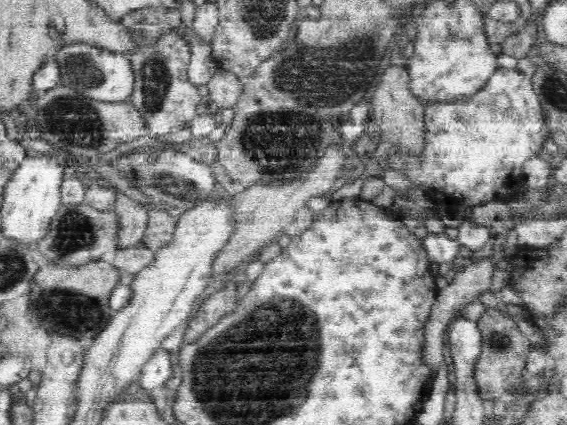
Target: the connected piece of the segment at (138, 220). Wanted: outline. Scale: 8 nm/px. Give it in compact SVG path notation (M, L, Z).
M116 191L116 203L112 211L120 220L118 249L128 249L140 245L148 227L148 207Z

